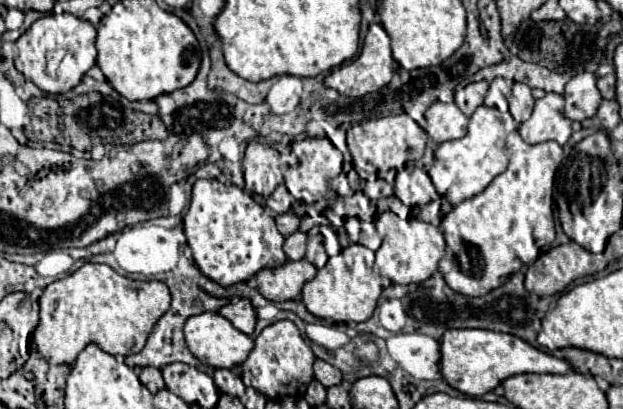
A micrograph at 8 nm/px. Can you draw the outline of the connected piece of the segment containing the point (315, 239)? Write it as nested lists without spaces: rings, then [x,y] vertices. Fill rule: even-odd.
[[[314,226],[310,232],[308,232],[308,250],[306,250],[306,260],[310,264],[314,264],[316,268],[322,268],[328,260],[328,254],[324,250],[324,244],[322,244],[322,234],[320,230]]]

